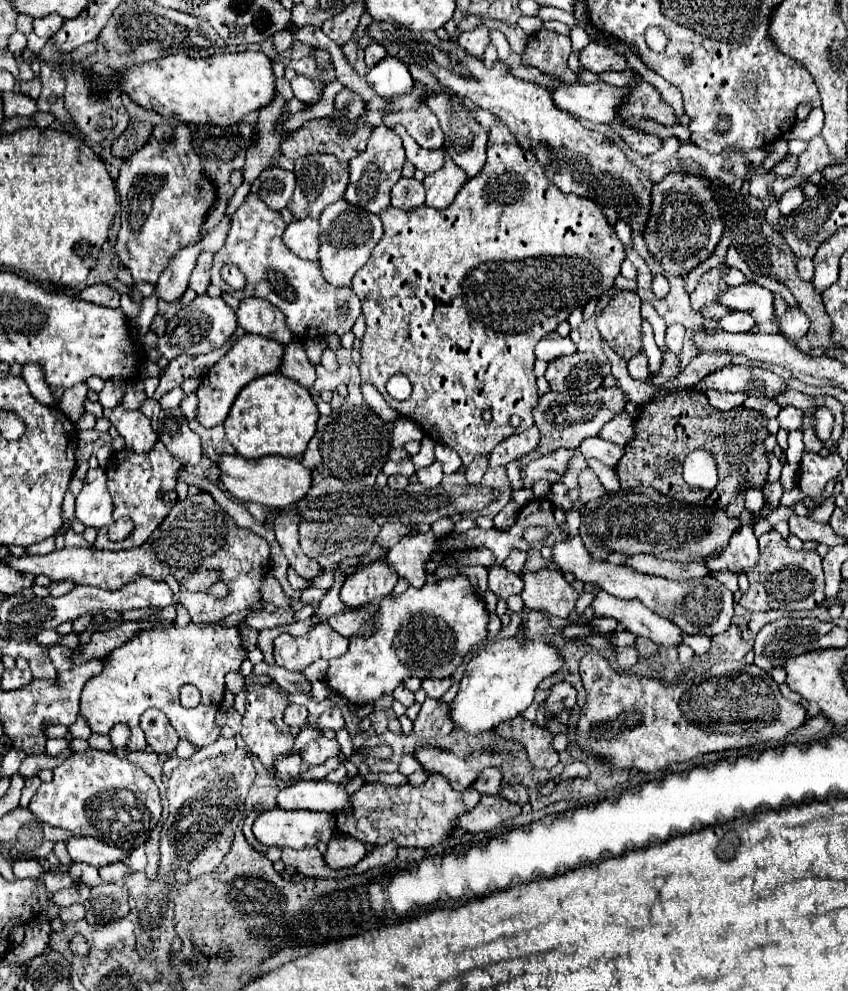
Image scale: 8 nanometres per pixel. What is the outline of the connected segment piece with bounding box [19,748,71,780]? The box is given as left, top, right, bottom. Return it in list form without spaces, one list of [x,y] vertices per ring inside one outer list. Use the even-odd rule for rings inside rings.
[[[67,748],[63,754],[59,754],[57,758],[53,758],[53,756],[49,756],[49,754],[27,756],[27,758],[21,762],[21,766],[19,766],[19,776],[21,776],[23,780],[27,780],[27,778],[31,778],[31,776],[37,776],[37,772],[41,772],[43,768],[53,770],[53,768],[59,766],[67,756],[71,756],[71,750],[69,750],[69,748]]]

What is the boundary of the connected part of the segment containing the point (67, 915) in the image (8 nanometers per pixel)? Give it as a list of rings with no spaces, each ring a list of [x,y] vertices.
[[[73,904],[69,908],[61,908],[61,920],[63,922],[77,922],[85,918],[85,908],[83,904]]]

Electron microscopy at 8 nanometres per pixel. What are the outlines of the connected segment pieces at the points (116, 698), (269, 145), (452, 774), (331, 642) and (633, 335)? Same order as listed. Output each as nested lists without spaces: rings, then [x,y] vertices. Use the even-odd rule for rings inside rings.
[[[189,624],[153,628],[135,634],[127,644],[109,652],[103,660],[101,674],[87,680],[81,692],[79,714],[87,720],[89,728],[97,734],[109,734],[113,724],[125,722],[131,728],[129,750],[145,750],[145,736],[139,730],[139,718],[147,708],[159,708],[169,718],[181,740],[191,742],[195,748],[213,744],[219,738],[215,714],[223,700],[223,678],[231,670],[239,670],[245,660],[237,626],[219,624]],[[195,684],[201,692],[197,708],[183,708],[179,704],[179,686]]]
[[[277,92],[273,102],[265,108],[261,108],[259,112],[259,120],[257,120],[257,134],[251,140],[251,144],[247,146],[247,164],[243,168],[243,178],[247,184],[251,184],[261,170],[269,168],[269,166],[279,166],[285,170],[293,170],[293,162],[281,154],[279,150],[279,136],[283,132],[283,126],[277,126],[277,120],[281,116],[285,100],[281,98],[281,94]]]
[[[433,746],[417,748],[415,758],[421,762],[421,766],[427,772],[437,772],[437,774],[443,774],[445,778],[449,778],[449,782],[455,790],[469,788],[483,768],[499,766],[503,760],[507,760],[505,756],[485,756],[485,754],[473,756],[469,760],[459,760],[449,750],[433,748]]]
[[[321,624],[321,626],[315,626],[313,630],[309,630],[305,636],[291,636],[291,634],[281,634],[275,638],[275,664],[277,666],[283,666],[287,670],[303,670],[307,664],[319,660],[319,658],[325,658],[325,660],[331,660],[331,658],[337,658],[341,654],[347,652],[347,646],[349,646],[349,640],[339,636],[329,624]]]
[[[621,290],[611,294],[607,306],[597,314],[597,330],[603,340],[625,362],[643,350],[641,346],[641,300],[637,292]]]

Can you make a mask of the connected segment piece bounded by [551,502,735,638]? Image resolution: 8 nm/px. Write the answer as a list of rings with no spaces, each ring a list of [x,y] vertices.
[[[575,502],[575,508],[571,512],[567,512],[569,536],[567,536],[567,540],[561,540],[553,546],[551,560],[561,572],[571,572],[581,582],[599,584],[607,594],[613,594],[615,598],[621,598],[621,600],[637,598],[647,608],[657,612],[659,616],[675,622],[685,634],[691,634],[691,636],[703,634],[703,636],[711,638],[729,628],[731,616],[733,616],[733,606],[735,606],[733,592],[719,580],[705,576],[705,578],[691,580],[691,582],[675,582],[675,580],[667,580],[661,576],[641,574],[629,566],[615,566],[609,562],[593,560],[589,556],[589,552],[585,550],[585,546],[581,544],[581,536],[579,536],[579,508],[581,506],[583,506],[583,502]]]

